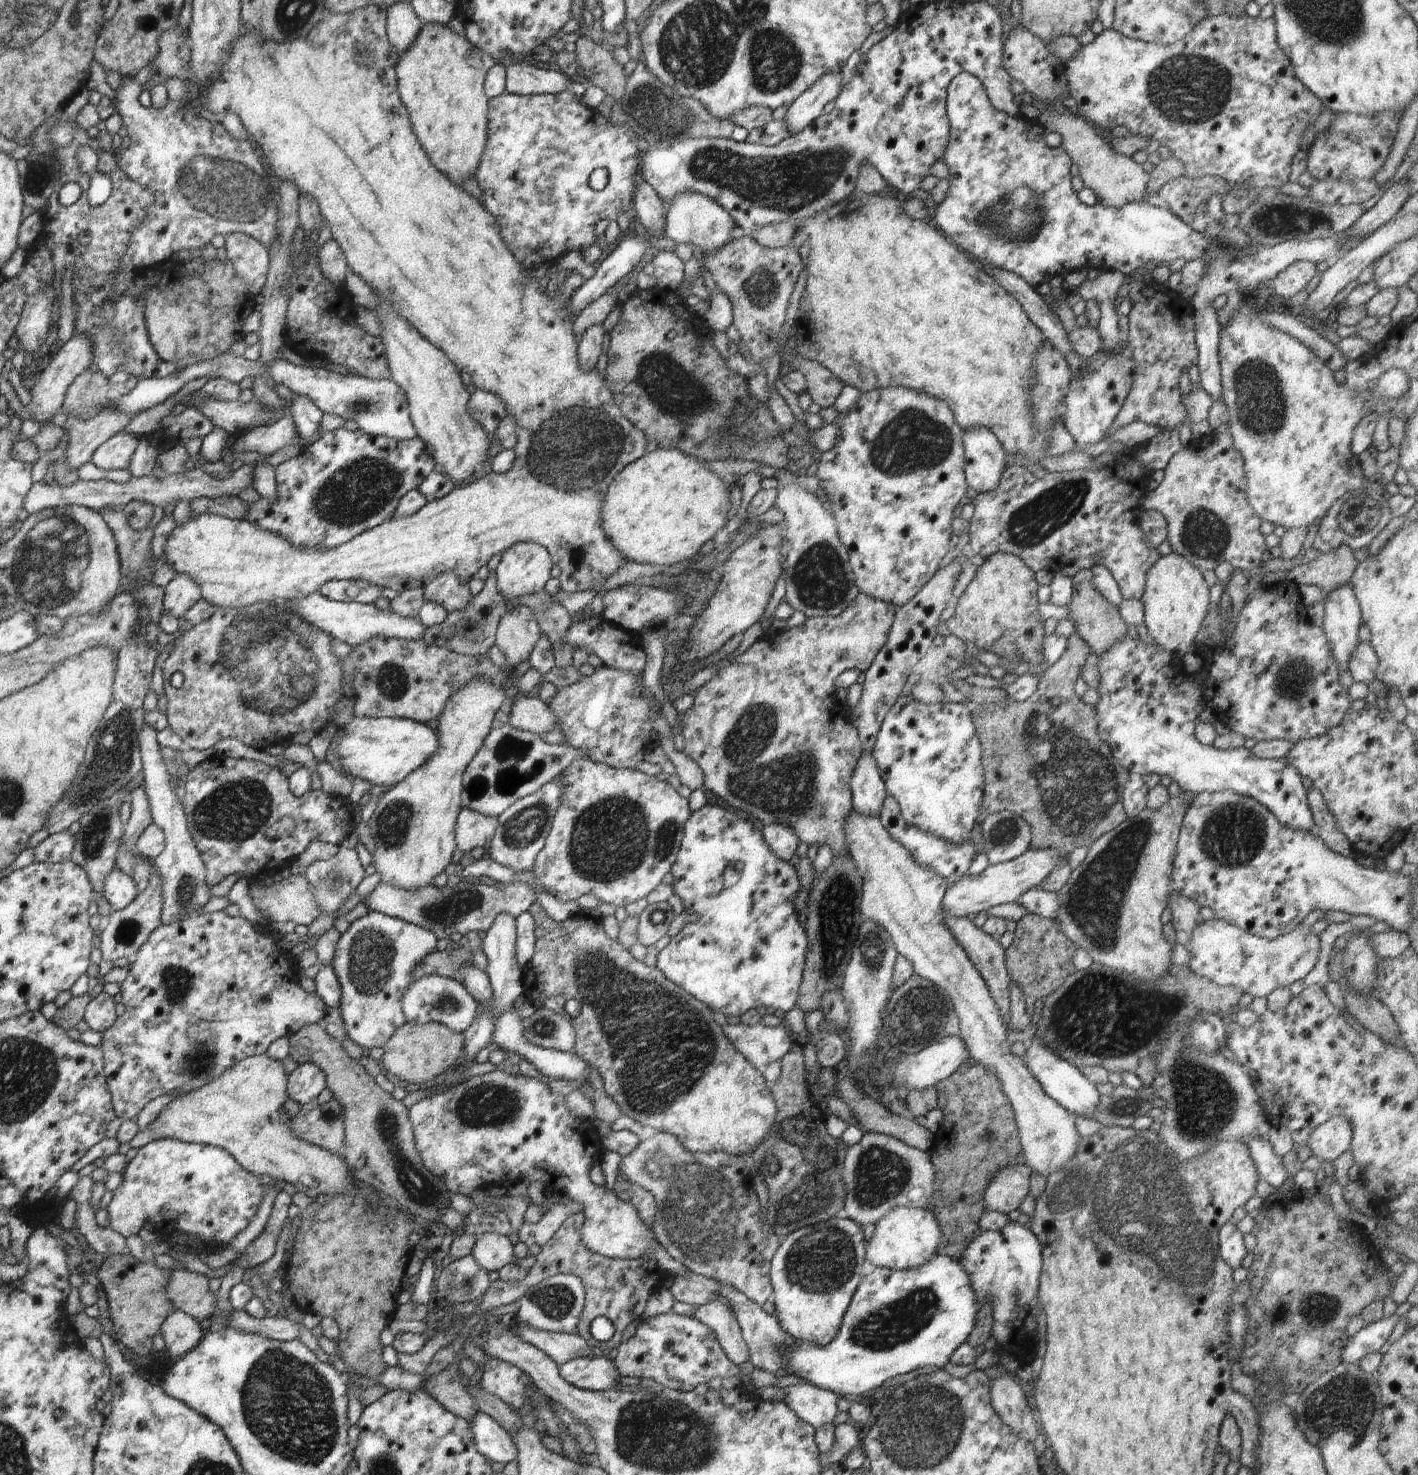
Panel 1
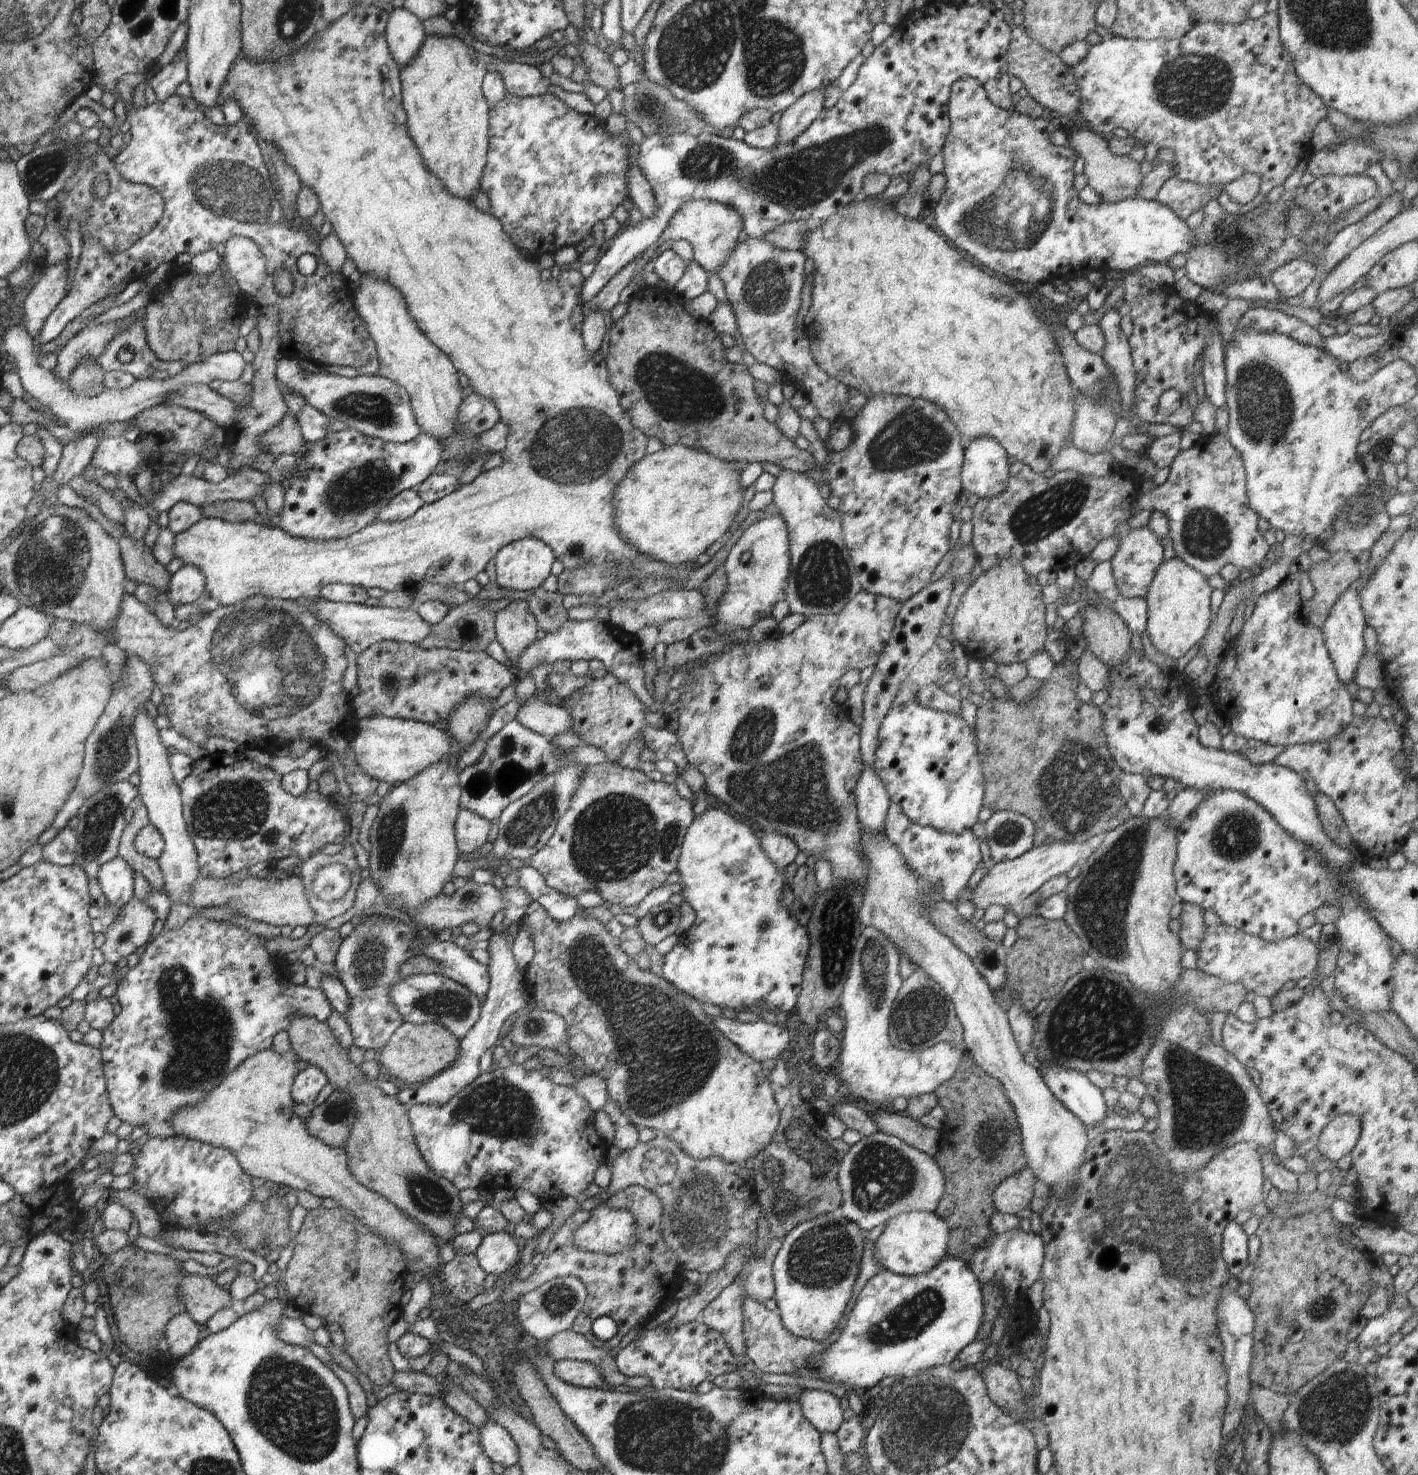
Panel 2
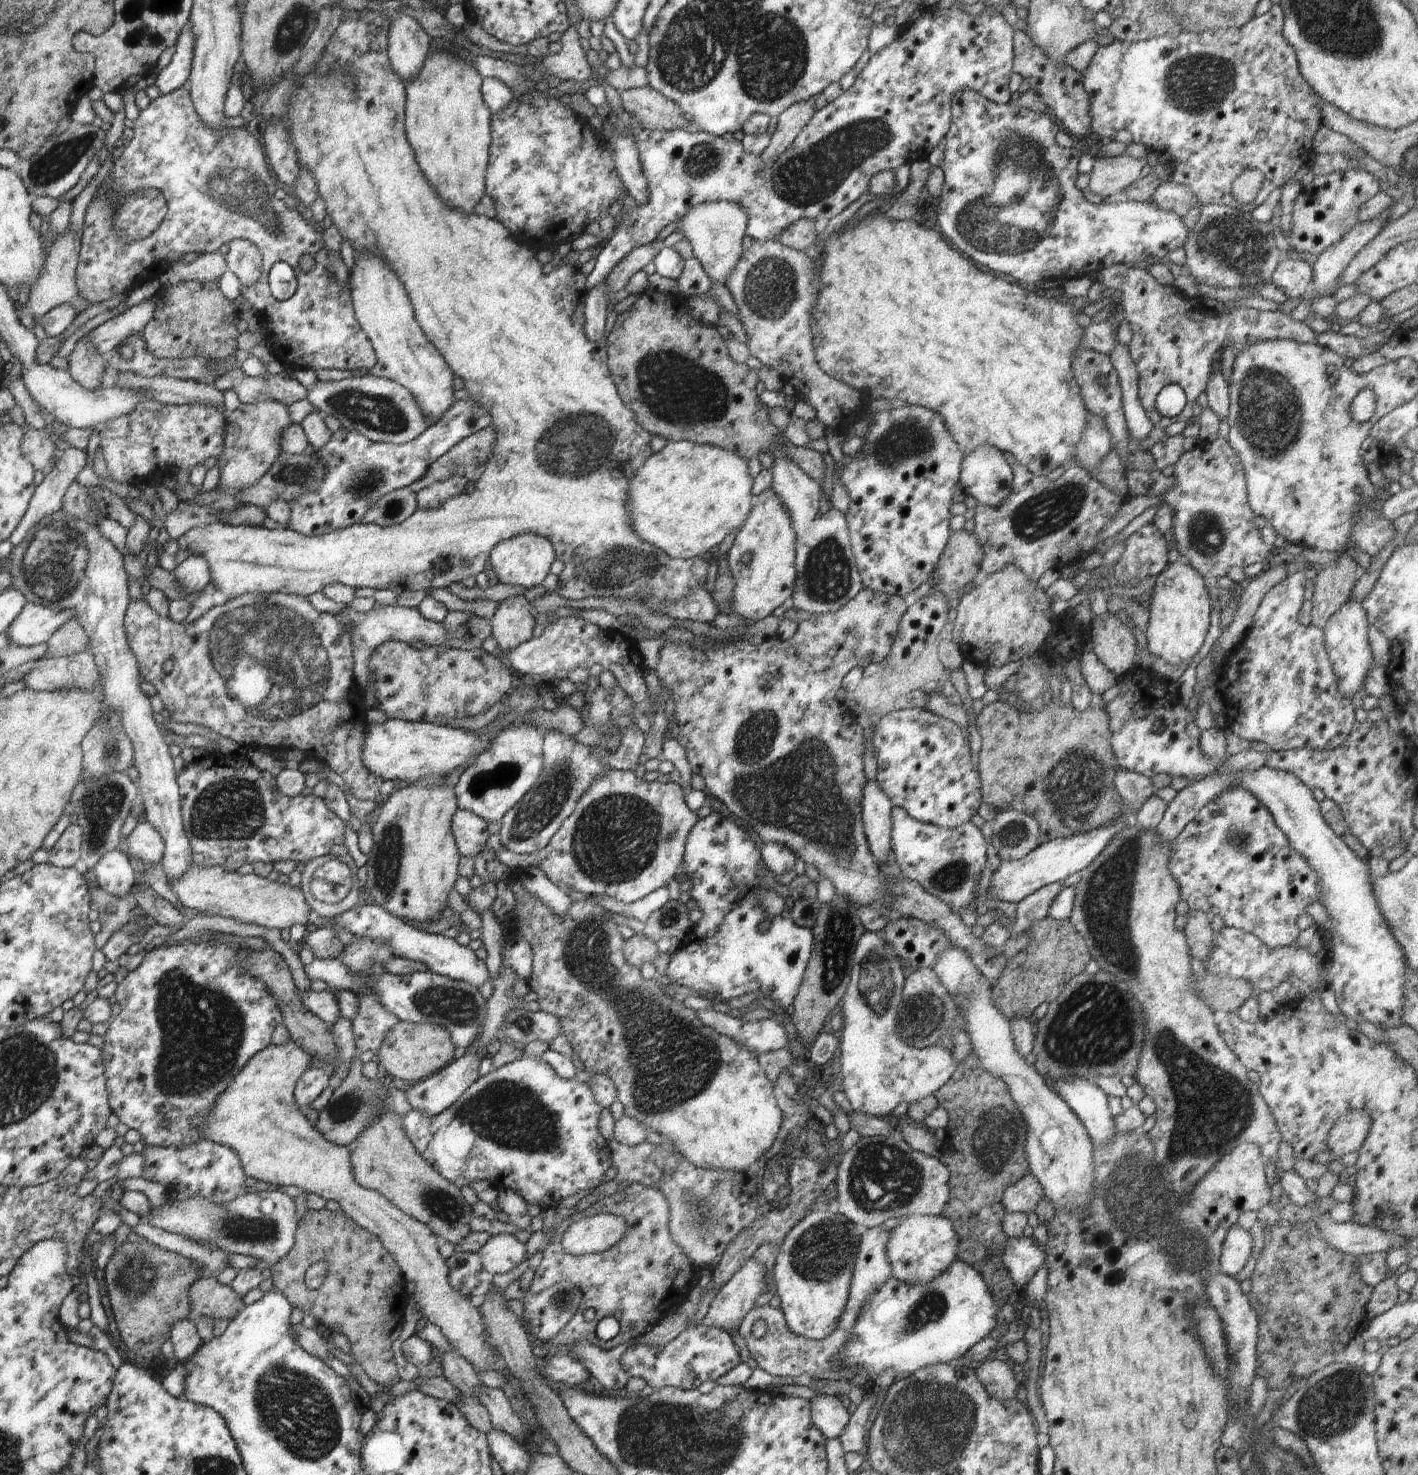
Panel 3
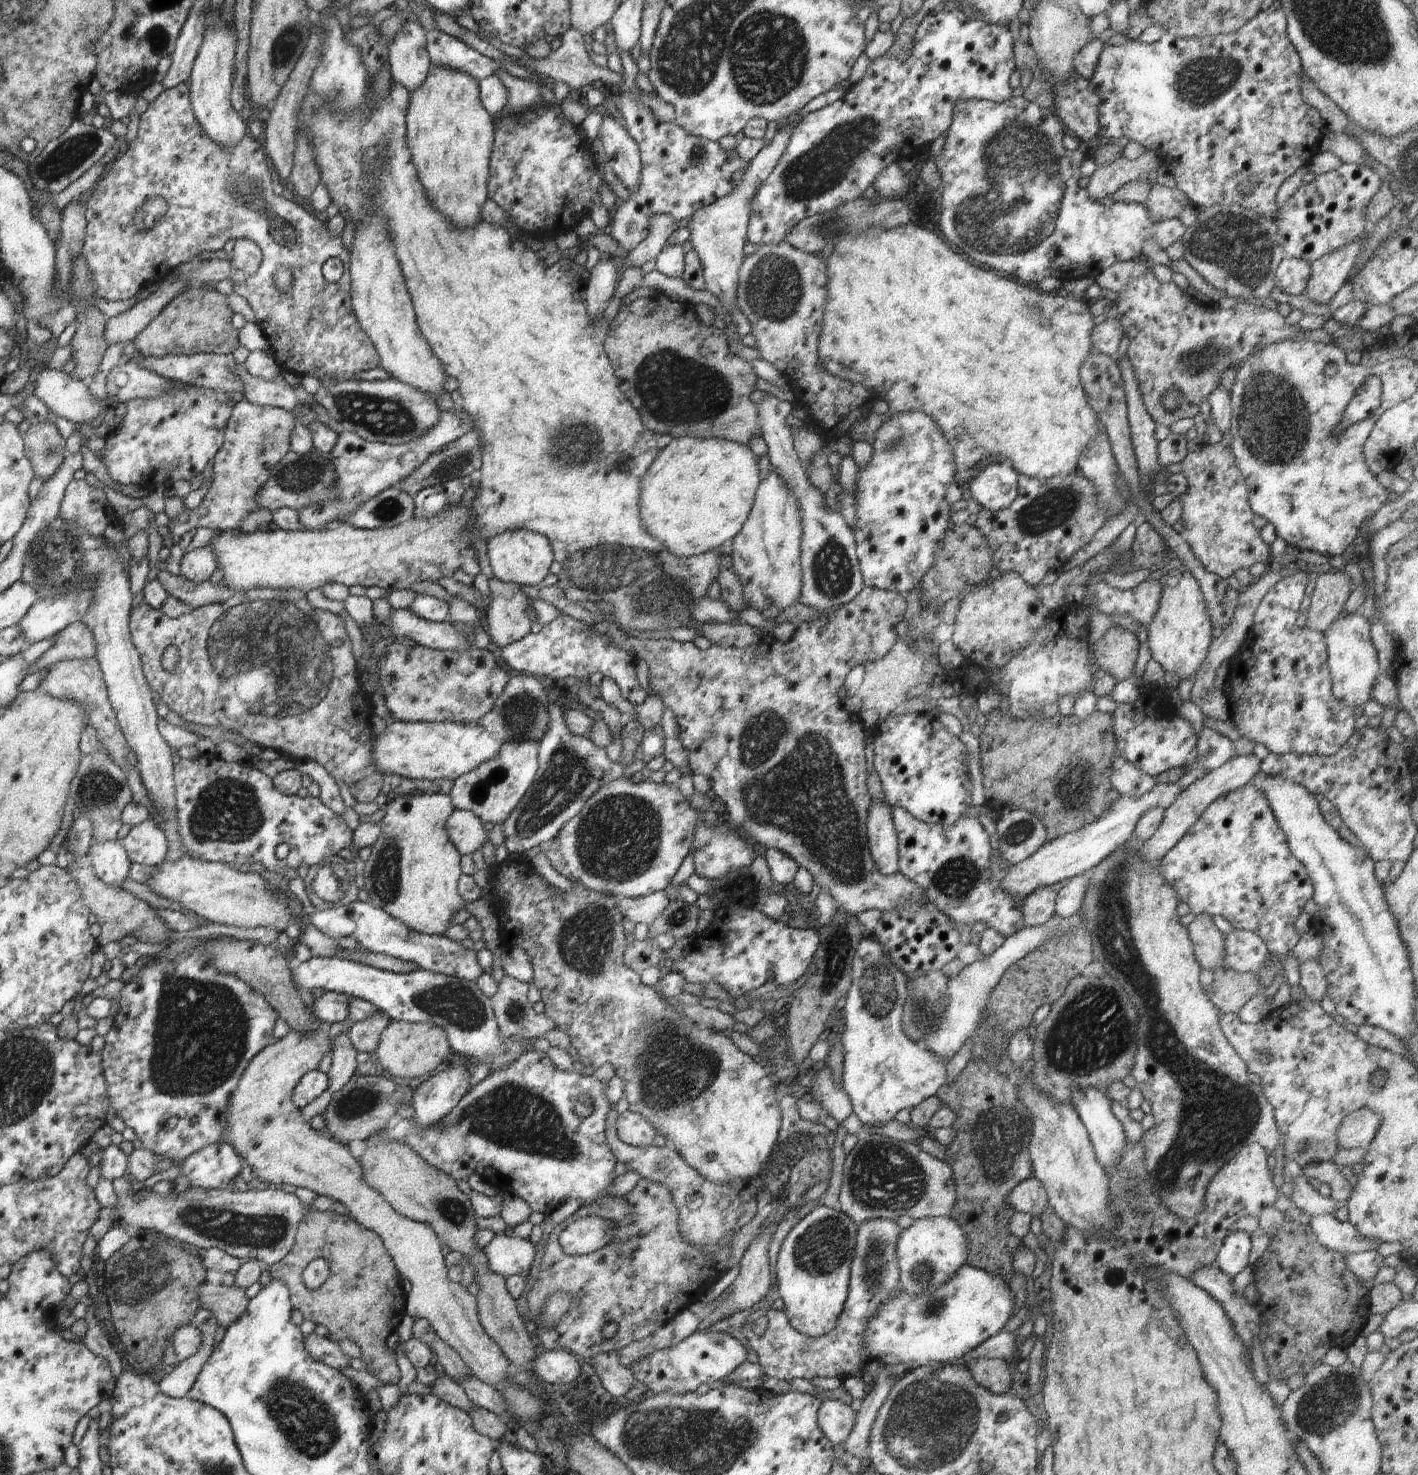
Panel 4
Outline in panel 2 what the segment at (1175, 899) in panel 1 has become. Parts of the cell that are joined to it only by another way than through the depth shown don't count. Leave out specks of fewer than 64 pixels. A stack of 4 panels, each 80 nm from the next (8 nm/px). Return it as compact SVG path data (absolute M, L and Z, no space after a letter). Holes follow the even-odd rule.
M1182 903L1178 938L1184 950L1188 949L1196 952L1199 949L1201 938L1207 927L1203 914L1204 910L1201 906Z

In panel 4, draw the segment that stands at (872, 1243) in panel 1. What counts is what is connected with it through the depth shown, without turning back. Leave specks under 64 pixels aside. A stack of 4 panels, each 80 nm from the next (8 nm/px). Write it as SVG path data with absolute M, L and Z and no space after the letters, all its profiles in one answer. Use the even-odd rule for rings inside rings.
M947 1216L914 1219L912 1225L900 1234L895 1250L899 1263L899 1279L906 1294L932 1294L932 1289L935 1290L943 1282L947 1282L965 1264L969 1253L967 1244L962 1227Z

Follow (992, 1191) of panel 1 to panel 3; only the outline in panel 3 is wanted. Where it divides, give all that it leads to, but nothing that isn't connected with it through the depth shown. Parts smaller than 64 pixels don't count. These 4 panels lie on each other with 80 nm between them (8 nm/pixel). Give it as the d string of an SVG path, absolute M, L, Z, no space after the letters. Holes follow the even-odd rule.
M1028 1173L1004 1189L1002 1206L1008 1213L1025 1214L1035 1210L1042 1195L1044 1195L1042 1185L1032 1173Z

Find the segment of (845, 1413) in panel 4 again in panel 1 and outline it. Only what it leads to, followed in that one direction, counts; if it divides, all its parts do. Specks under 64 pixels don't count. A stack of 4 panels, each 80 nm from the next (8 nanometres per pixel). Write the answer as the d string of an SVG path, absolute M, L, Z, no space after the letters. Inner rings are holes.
M798 1383L785 1388L782 1402L804 1422L819 1429L827 1424L834 1425L834 1418L839 1413L836 1407L839 1398L837 1394L813 1384Z

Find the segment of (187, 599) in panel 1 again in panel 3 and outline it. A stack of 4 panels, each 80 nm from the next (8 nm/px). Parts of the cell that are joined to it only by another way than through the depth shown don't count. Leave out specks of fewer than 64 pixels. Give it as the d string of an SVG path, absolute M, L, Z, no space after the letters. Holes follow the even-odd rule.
M190 555L174 570L179 588L187 590L188 595L198 595L211 581L210 569L206 559L202 556Z

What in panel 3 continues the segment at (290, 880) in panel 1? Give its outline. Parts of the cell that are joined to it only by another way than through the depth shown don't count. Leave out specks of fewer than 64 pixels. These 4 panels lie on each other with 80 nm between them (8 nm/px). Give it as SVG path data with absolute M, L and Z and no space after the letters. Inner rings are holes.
M193 862L183 877L168 880L168 885L179 896L182 905L205 915L233 918L246 924L257 924L279 931L294 924L310 927L310 906L304 899L300 886L291 886L290 883L270 881L255 873L240 875L222 867L200 867Z

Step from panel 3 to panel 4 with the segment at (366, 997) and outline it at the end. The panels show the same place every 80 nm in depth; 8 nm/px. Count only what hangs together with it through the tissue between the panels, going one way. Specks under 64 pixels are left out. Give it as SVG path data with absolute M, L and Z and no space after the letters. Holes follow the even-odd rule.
M380 1014L380 1016L370 1016L368 1020L352 1023L352 1027L348 1031L348 1040L352 1042L352 1046L356 1052L367 1052L374 1054L380 1040L380 1034L384 1032L384 1028L391 1022L388 1015Z

